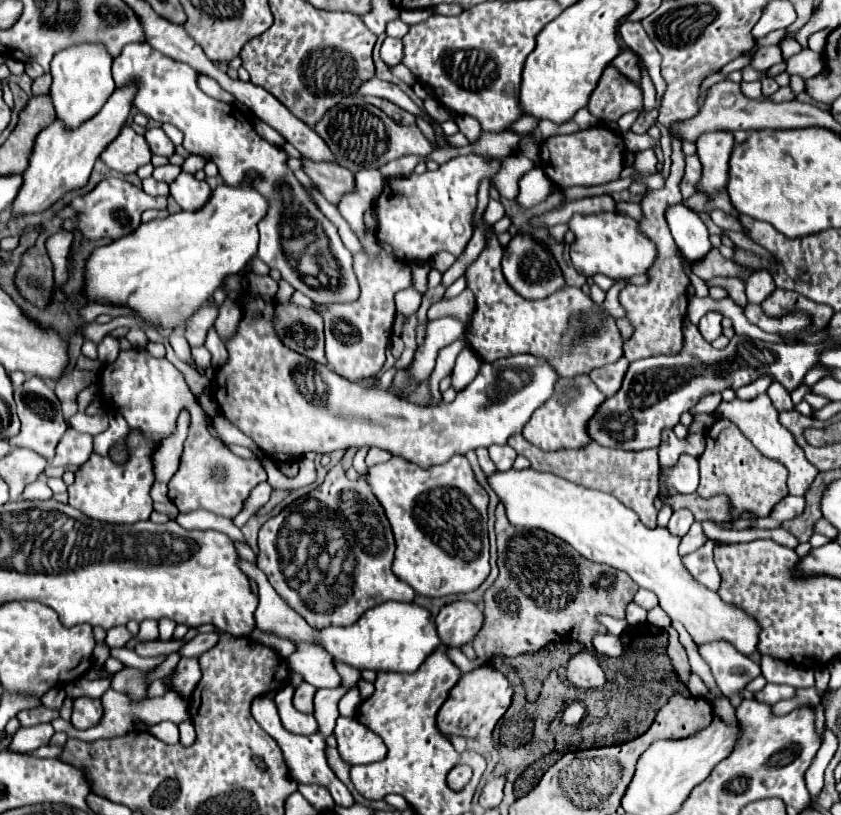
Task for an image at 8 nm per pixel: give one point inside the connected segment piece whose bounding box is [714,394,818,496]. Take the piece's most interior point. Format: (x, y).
(758, 419)

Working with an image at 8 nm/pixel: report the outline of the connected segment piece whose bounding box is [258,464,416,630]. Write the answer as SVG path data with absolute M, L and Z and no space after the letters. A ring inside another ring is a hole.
M360 464L356 470L360 472L360 480L352 482L346 478L340 466L334 466L328 472L324 484L316 488L316 500L334 512L340 530L338 540L326 540L326 554L320 552L320 542L318 546L314 542L318 538L314 538L316 524L312 518L298 518L304 530L300 532L296 528L290 534L290 528L294 526L288 524L286 517L294 511L293 503L276 518L270 518L258 532L258 568L268 576L268 582L274 586L280 598L284 598L292 610L298 610L298 614L302 614L302 618L306 618L314 630L322 630L326 626L350 626L358 622L366 610L382 602L412 602L416 596L416 592L406 582L398 580L392 572L394 534L390 522L382 510L382 504L378 498L374 498L370 484L366 482L366 466ZM302 544L310 546L302 550ZM302 552L308 552L310 558L302 556ZM308 560L312 568L308 568Z

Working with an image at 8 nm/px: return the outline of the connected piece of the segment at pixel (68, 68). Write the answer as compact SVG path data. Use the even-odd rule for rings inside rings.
M78 44L60 50L54 56L48 74L52 76L50 98L56 110L56 120L60 120L66 128L78 128L82 122L98 114L98 110L106 104L106 100L114 92L110 64L112 64L112 56L106 52L104 46L98 44Z

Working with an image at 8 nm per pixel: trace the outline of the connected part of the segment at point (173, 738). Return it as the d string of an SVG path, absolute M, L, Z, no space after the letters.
M160 722L150 726L150 734L154 734L158 740L166 744L176 744L178 742L178 726L174 722Z

